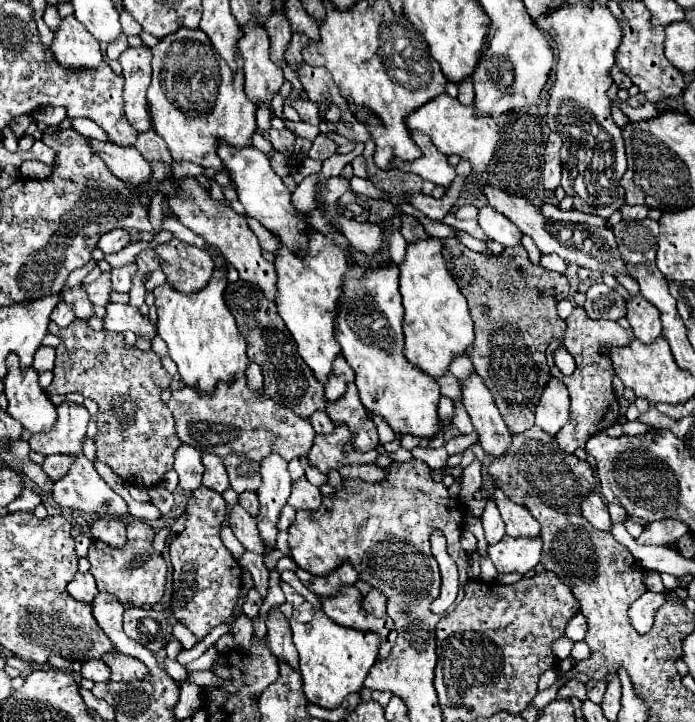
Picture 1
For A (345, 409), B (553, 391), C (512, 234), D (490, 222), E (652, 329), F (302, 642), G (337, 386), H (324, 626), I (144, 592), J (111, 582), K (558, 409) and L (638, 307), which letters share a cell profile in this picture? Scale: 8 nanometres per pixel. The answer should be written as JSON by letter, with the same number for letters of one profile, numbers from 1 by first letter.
{"A":1,"B":2,"C":3,"D":3,"E":4,"F":5,"G":6,"H":5,"I":7,"J":7,"K":2,"L":4}

